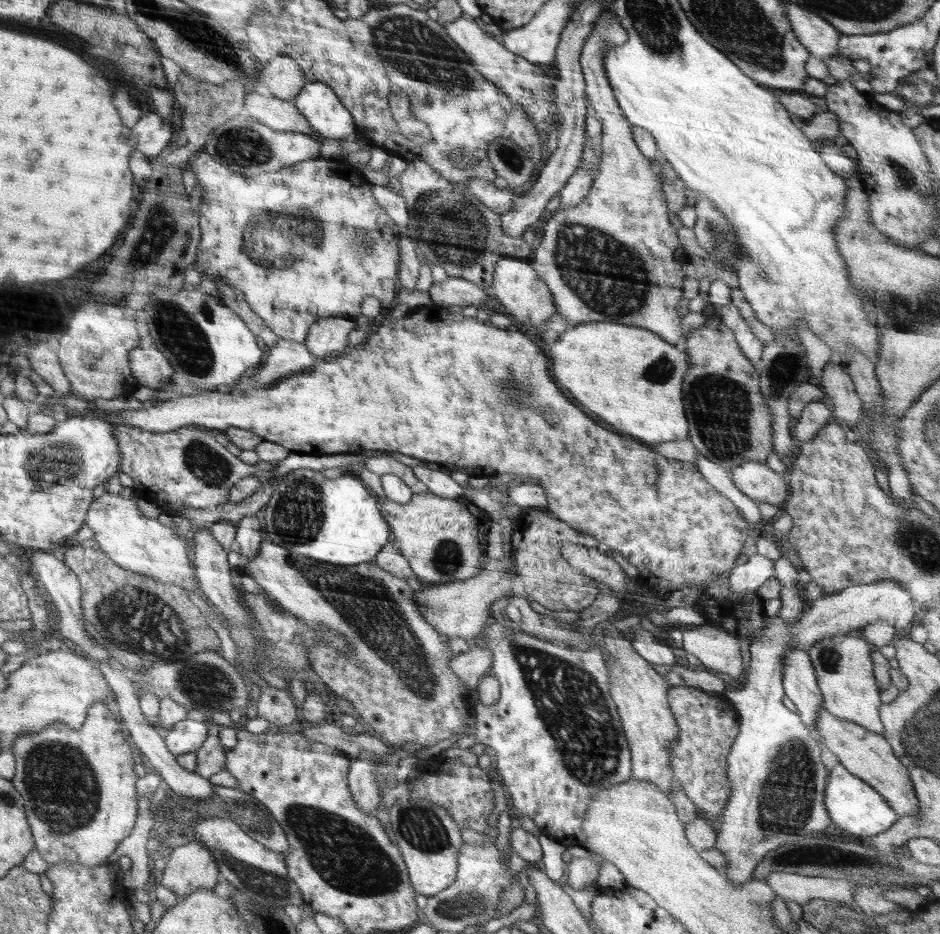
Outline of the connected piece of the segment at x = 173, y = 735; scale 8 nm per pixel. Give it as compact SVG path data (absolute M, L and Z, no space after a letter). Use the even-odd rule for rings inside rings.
M189 718L181 720L167 731L167 749L175 757L186 752L195 752L204 744L208 729L209 721L200 722Z

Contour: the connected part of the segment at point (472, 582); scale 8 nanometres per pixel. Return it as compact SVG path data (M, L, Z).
M503 556L501 560L491 559L474 578L450 584L424 584L422 590L414 591L414 601L419 613L423 614L424 621L444 637L461 638L469 643L476 641L491 621L492 602L498 602L500 598L510 598L512 594L513 580L505 572L508 568L514 568L512 559L512 556Z

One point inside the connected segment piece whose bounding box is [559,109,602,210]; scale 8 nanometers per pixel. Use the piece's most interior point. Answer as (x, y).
(578, 185)

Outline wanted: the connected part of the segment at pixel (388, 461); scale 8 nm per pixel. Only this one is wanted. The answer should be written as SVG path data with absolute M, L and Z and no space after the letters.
M380 455L379 457L370 457L361 463L359 467L367 468L377 475L396 475L411 488L413 493L422 494L429 491L429 488L416 478L416 475L412 472L412 467L404 465L394 456Z

